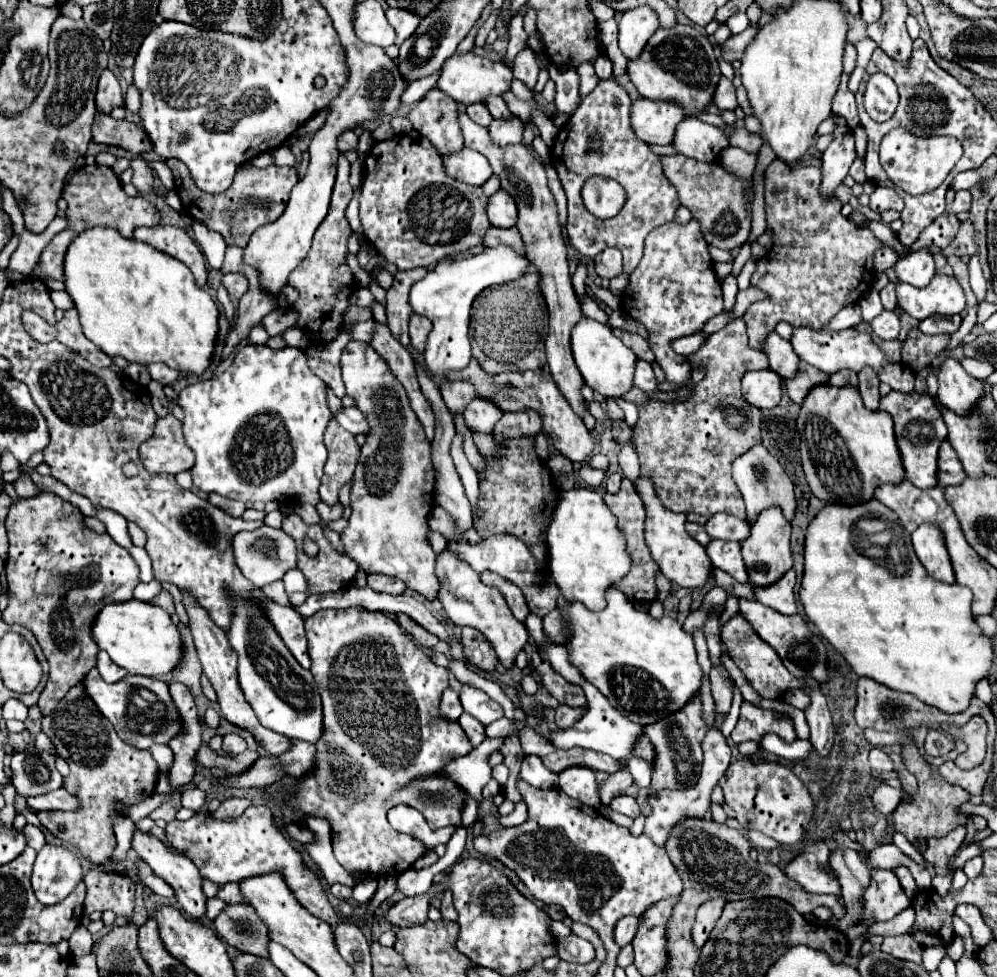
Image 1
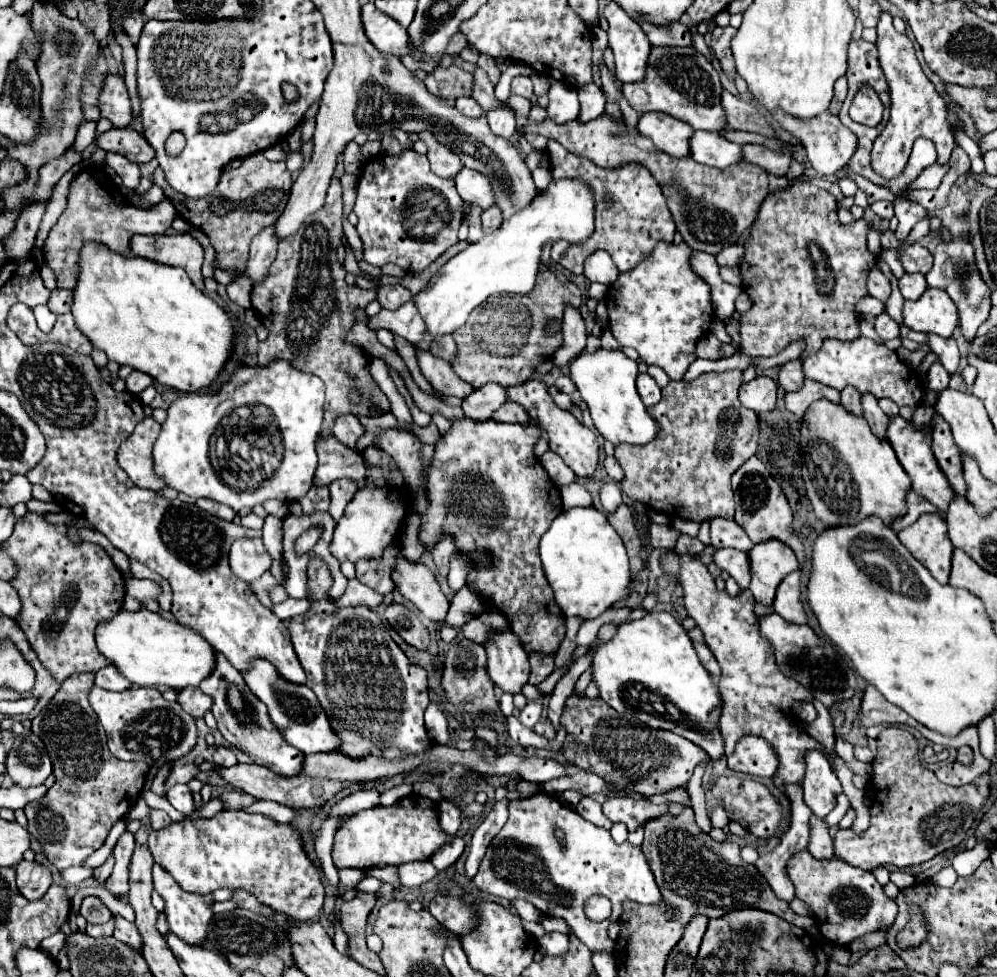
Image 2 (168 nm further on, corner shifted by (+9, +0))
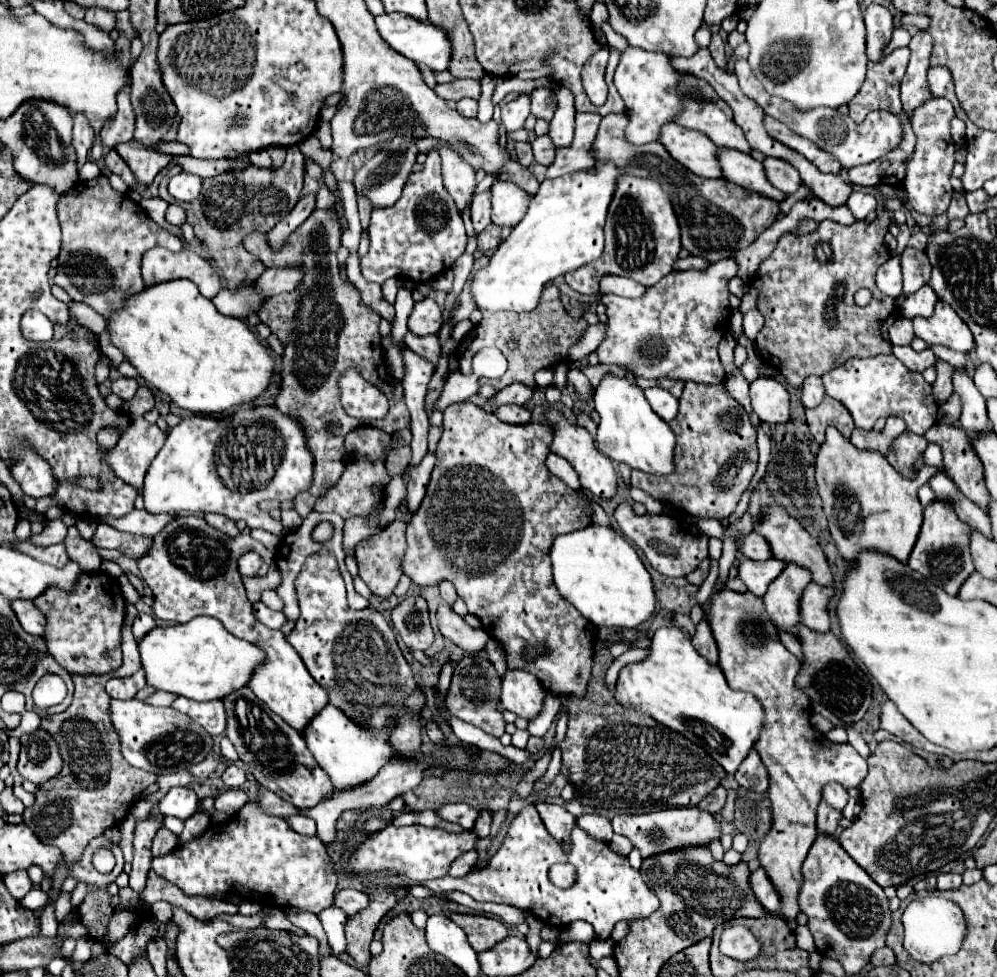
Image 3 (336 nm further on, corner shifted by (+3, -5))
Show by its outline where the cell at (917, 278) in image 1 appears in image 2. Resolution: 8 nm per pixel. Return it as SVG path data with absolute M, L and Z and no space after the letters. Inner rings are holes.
M903 275L899 279L899 289L905 299L919 299L927 289L925 275Z

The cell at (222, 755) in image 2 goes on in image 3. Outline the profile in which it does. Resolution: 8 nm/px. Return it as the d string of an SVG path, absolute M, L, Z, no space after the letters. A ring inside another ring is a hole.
M231 764L225 772L223 772L223 782L231 788L241 788L245 784L245 770L239 766L239 764Z

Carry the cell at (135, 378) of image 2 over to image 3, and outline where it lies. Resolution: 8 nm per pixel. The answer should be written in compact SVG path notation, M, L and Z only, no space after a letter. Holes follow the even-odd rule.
M119 378L111 384L111 392L117 394L121 400L131 400L137 392L137 380L135 378Z

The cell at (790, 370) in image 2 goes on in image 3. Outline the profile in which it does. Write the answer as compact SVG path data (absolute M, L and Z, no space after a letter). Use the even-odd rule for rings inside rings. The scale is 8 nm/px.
M809 376L805 382L803 382L803 388L801 388L801 400L807 408L817 408L817 404L821 404L825 396L825 388L821 384L821 378L819 376Z

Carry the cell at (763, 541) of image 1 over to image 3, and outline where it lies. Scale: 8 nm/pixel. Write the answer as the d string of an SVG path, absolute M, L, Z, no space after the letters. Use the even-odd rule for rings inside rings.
M787 564L783 574L769 584L767 594L763 596L769 618L783 632L787 632L795 638L799 638L797 624L801 624L797 604L801 602L801 592L807 588L809 582L811 582L809 570L795 566L795 564Z

